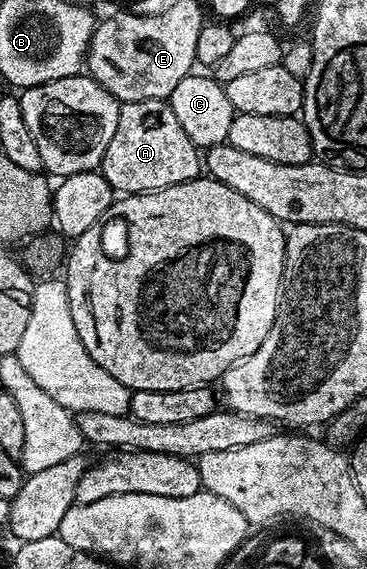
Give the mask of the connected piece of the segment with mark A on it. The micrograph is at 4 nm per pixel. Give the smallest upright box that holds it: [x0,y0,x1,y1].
[98,100,202,193]

